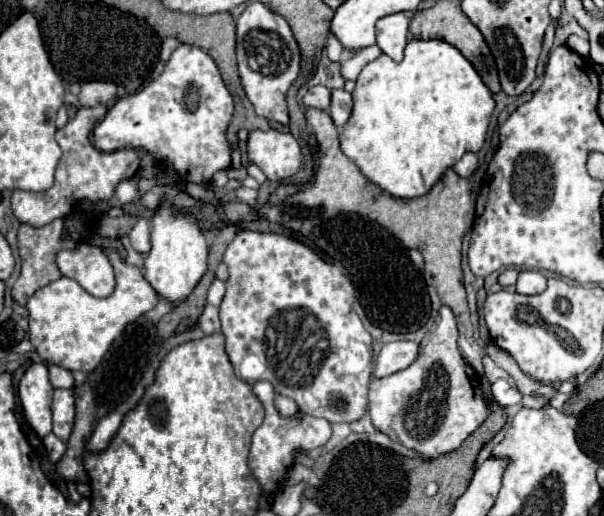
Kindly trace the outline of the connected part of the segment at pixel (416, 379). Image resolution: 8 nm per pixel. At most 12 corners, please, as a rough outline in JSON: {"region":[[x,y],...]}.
{"region":[[439,308],[411,366],[371,380],[379,432],[425,458],[487,418]]}

